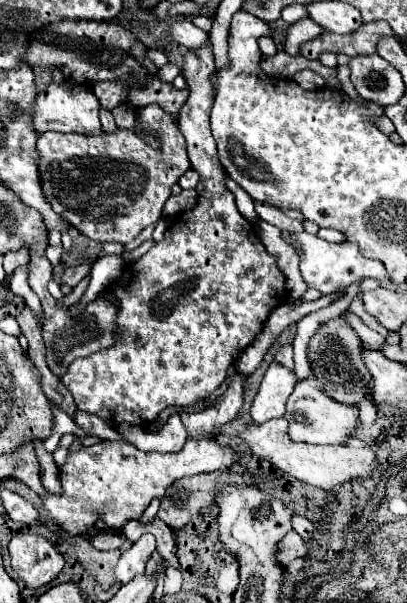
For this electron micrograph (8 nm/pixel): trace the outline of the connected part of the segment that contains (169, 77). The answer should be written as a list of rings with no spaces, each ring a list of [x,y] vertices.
[[[169,61],[167,65],[163,65],[163,67],[159,69],[159,73],[157,73],[157,75],[159,75],[159,79],[163,79],[163,81],[171,83],[179,73],[181,73],[181,69],[179,69],[173,61]]]

